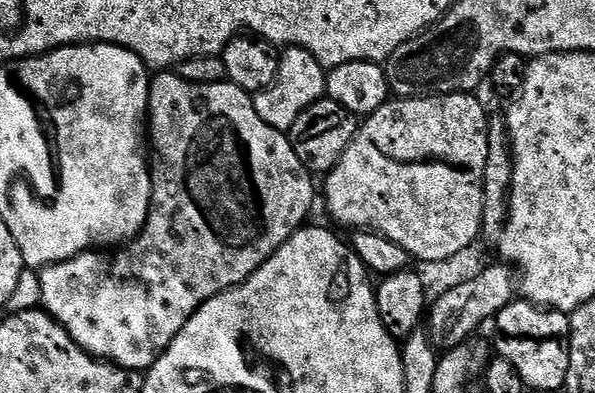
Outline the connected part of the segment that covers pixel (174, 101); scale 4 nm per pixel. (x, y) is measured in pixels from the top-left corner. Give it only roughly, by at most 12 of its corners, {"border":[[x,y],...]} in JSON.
{"border":[[151,79],[151,210],[39,273],[146,371],[304,228],[312,174],[230,81]]}

